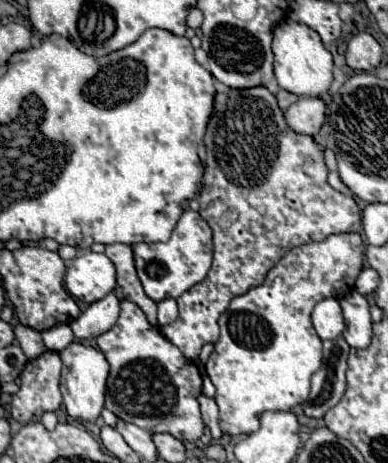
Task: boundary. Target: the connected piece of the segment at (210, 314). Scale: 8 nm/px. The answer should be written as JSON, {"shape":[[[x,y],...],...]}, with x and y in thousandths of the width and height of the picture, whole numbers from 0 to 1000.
{"shape":[[[665,184],[644,192],[593,192],[588,201],[557,201],[552,240],[526,292],[526,313],[536,343],[510,434],[515,464],[549,501],[546,577],[521,611],[500,616],[479,637],[464,637],[454,646],[464,680],[448,698],[418,711],[423,728],[495,780],[510,771],[526,741],[562,737],[567,672],[577,672],[603,641],[634,633],[644,620],[670,616],[686,590],[753,533],[799,521],[835,521],[856,503],[928,499],[928,447],[918,443],[918,434],[902,421],[856,408],[840,391],[845,365],[835,356],[835,322],[809,305],[804,292],[773,292],[737,270],[711,205],[686,188]]]}

